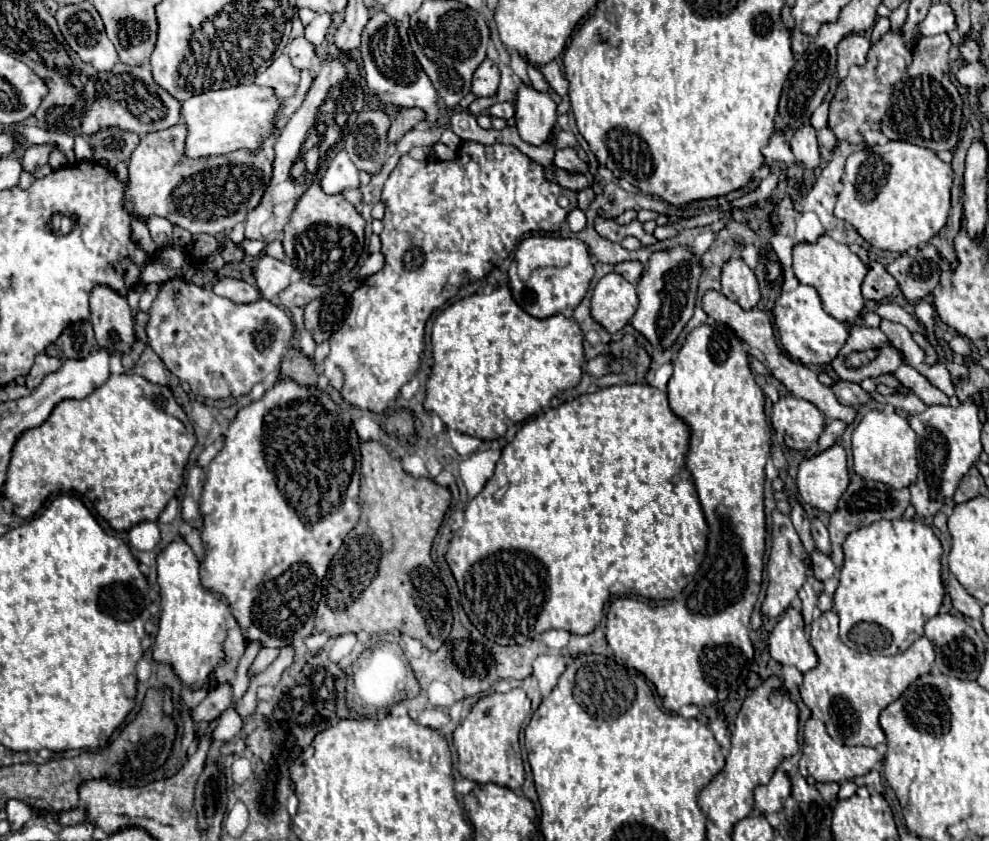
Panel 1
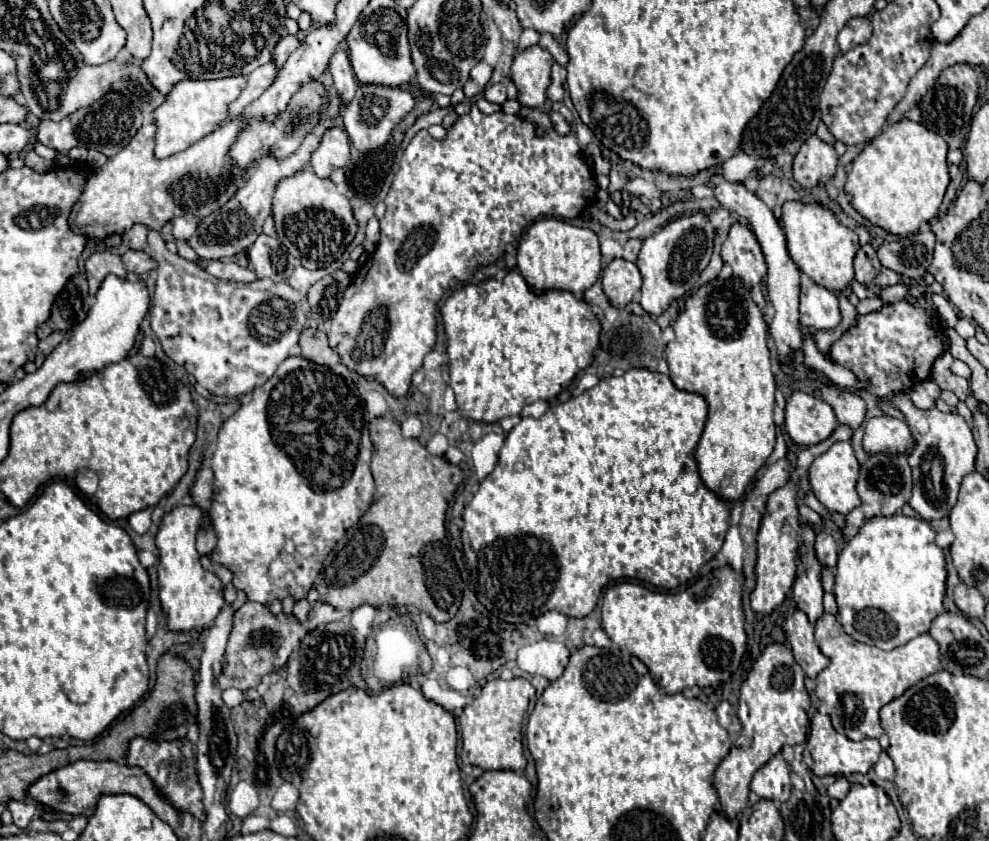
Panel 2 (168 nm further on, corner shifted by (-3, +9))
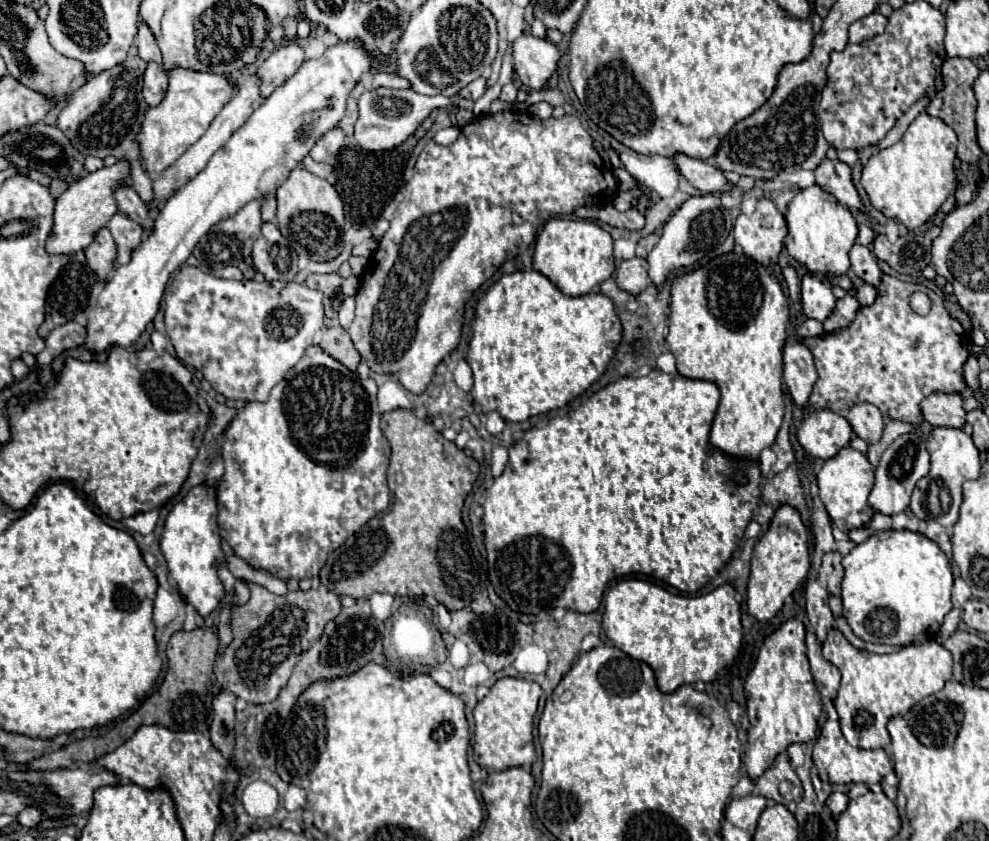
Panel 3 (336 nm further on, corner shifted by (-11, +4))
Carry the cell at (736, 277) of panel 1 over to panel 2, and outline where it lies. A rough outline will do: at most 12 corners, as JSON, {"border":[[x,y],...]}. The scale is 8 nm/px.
{"border":[[744,221],[732,225],[722,259],[748,289],[766,275],[760,245]]}

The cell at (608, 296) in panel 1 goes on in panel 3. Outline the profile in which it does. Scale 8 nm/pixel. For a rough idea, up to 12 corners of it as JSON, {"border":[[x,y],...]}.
{"border":[[638,256],[616,268],[616,282],[630,294],[650,284],[648,262]]}

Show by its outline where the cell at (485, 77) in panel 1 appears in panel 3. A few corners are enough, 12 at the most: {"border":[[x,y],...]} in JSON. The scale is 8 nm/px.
{"border":[[476,78],[458,96],[478,100],[486,90],[486,80]]}

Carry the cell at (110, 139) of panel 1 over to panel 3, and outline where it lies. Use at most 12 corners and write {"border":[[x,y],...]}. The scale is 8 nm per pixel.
{"border":[[128,58],[90,76],[58,116],[84,156],[130,162],[152,200],[136,134],[148,110],[136,88],[146,62]]}

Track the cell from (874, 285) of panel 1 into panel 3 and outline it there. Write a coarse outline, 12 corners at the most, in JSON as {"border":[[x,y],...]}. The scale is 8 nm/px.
{"border":[[850,248],[850,268],[864,282],[878,286],[880,266],[870,248]]}

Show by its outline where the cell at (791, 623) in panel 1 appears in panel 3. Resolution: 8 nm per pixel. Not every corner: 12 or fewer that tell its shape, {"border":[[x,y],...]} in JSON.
{"border":[[812,630],[806,634],[806,654],[816,688],[834,700],[840,672],[822,658]]}

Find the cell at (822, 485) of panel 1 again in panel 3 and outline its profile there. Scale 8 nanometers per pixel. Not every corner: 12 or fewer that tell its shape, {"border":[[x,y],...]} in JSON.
{"border":[[844,448],[816,476],[834,526],[860,528],[874,516],[874,468]]}

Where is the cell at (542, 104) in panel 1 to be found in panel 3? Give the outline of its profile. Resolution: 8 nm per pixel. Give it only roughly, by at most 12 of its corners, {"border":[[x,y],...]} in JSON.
{"border":[[522,32],[512,42],[514,70],[542,90],[558,66],[558,48]]}

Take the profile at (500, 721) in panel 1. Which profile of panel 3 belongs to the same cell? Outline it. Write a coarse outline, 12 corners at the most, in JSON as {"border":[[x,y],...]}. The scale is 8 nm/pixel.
{"border":[[500,678],[474,708],[474,760],[530,766],[542,688]]}

